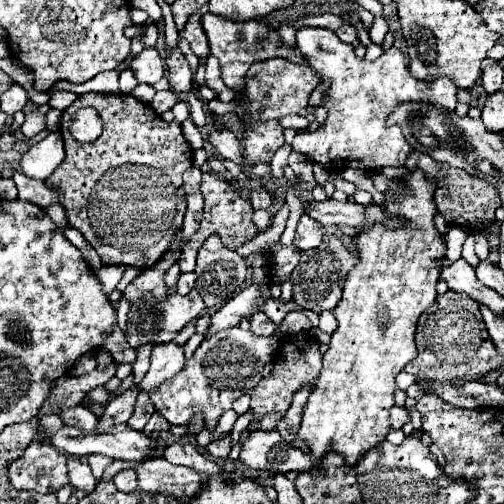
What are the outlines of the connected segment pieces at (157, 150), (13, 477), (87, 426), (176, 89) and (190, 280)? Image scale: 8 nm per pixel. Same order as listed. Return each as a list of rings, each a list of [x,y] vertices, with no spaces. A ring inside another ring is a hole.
[[[86,93],[80,95],[80,99],[74,101],[72,107],[68,107],[62,113],[60,133],[64,137],[66,159],[58,165],[54,175],[46,179],[46,183],[50,187],[62,189],[64,193],[62,205],[66,209],[66,215],[78,215],[78,207],[86,207],[86,203],[90,203],[90,191],[98,187],[98,179],[102,179],[106,171],[114,171],[114,167],[154,167],[154,171],[162,171],[162,175],[170,179],[170,187],[174,187],[174,223],[170,223],[170,227],[174,227],[174,231],[182,227],[186,211],[186,193],[182,191],[182,175],[186,169],[192,167],[192,149],[182,135],[182,127],[176,121],[172,123],[162,121],[162,117],[154,113],[148,103],[142,103],[132,95]],[[84,107],[96,109],[104,123],[102,135],[92,143],[80,143],[70,133],[74,113]]]
[[[30,443],[24,457],[8,465],[8,477],[18,491],[56,493],[60,487],[70,485],[66,461],[68,457],[56,451],[52,443]]]
[[[84,407],[66,409],[66,411],[60,413],[60,417],[62,417],[64,423],[68,423],[70,419],[78,419],[78,427],[82,427],[82,431],[92,431],[96,427],[96,421],[98,421],[98,417]]]
[[[174,51],[166,59],[170,71],[170,91],[172,93],[190,93],[192,91],[192,69],[180,51]]]
[[[180,273],[180,277],[178,277],[178,285],[176,285],[176,291],[178,291],[180,295],[190,293],[192,287],[194,287],[194,281],[196,281],[196,273]]]

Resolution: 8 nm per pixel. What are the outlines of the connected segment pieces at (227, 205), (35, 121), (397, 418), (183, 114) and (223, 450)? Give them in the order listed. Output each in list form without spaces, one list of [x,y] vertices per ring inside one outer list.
[[[204,173],[202,175],[202,195],[204,195],[204,219],[200,223],[200,229],[196,231],[196,235],[192,237],[190,245],[186,247],[186,251],[182,255],[182,263],[178,263],[182,271],[194,271],[194,267],[196,267],[196,253],[198,253],[198,249],[202,247],[202,243],[204,243],[204,239],[208,235],[218,233],[222,237],[224,245],[228,249],[236,251],[238,247],[242,247],[244,243],[248,243],[258,233],[256,225],[252,223],[254,209],[250,207],[250,203],[246,199],[238,197],[232,191],[232,187],[230,187],[228,181],[224,181],[222,177],[216,177],[214,173]]]
[[[26,113],[26,121],[24,121],[24,135],[28,139],[32,139],[36,133],[40,133],[44,129],[46,117],[40,113]]]
[[[394,407],[392,409],[392,429],[400,429],[402,425],[406,425],[406,423],[410,423],[410,415],[408,415],[408,411],[406,409],[402,409],[402,407]]]
[[[178,101],[174,107],[172,107],[172,113],[174,113],[174,119],[178,123],[184,123],[188,117],[190,117],[190,107],[186,101]]]
[[[230,435],[218,437],[218,439],[214,439],[206,449],[208,449],[208,453],[210,453],[212,457],[224,459],[224,457],[228,457],[228,453],[230,453],[230,449],[232,449],[232,439],[230,439]]]

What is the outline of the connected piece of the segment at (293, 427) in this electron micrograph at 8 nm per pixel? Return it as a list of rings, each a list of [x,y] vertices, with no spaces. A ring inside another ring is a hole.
[[[302,387],[302,391],[296,391],[294,393],[294,399],[292,399],[292,405],[290,409],[286,411],[286,415],[278,421],[278,431],[280,435],[284,437],[284,441],[288,441],[290,445],[294,447],[300,447],[302,451],[308,453],[306,445],[302,441],[296,439],[296,433],[298,433],[298,427],[300,427],[300,421],[302,421],[302,411],[304,411],[304,405],[306,405],[306,399],[310,395],[310,389],[312,387]]]

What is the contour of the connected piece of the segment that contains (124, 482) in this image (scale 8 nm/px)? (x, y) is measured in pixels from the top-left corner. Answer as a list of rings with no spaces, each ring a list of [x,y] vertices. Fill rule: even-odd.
[[[124,469],[124,471],[120,471],[120,473],[116,473],[114,475],[114,485],[118,487],[118,491],[124,491],[124,493],[132,493],[132,491],[136,491],[136,473],[132,471],[132,469]]]

